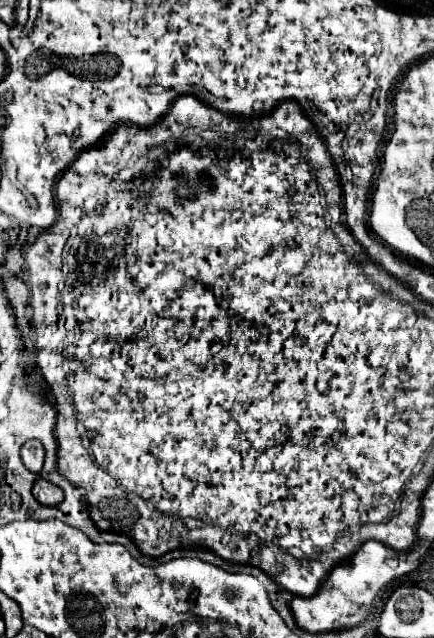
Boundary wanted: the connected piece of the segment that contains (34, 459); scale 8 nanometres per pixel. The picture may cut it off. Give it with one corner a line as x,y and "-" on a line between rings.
27,440
23,446
21,446
21,458
23,458
23,464
39,474
41,468
43,468
43,460
45,460
45,450
41,446
39,440

